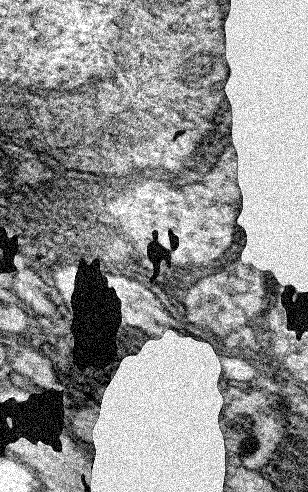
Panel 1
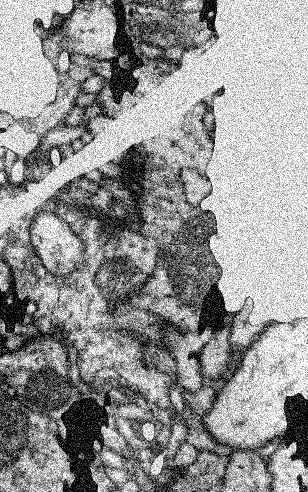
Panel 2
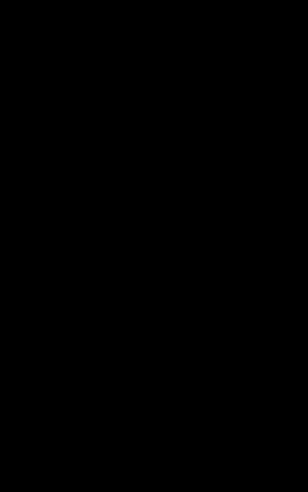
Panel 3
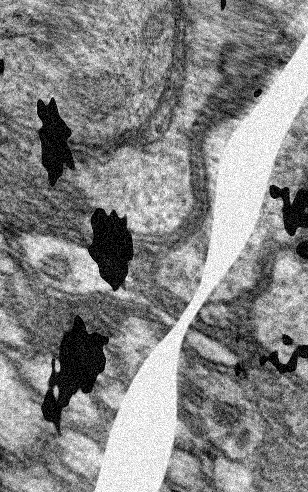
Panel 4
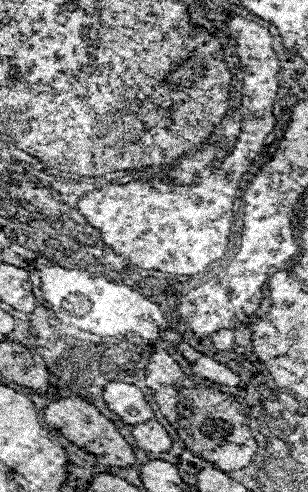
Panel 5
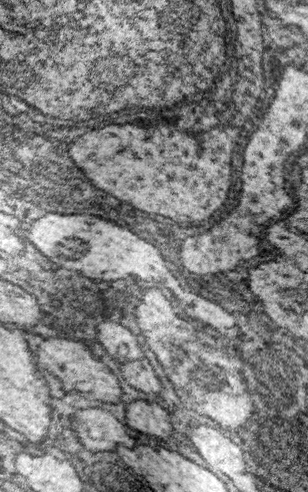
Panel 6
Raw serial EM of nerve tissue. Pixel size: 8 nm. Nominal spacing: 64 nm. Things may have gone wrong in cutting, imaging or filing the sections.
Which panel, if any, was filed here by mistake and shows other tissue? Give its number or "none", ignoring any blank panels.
2

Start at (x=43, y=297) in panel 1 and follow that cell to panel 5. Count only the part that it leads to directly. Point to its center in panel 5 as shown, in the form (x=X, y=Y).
(x=10, y=284)

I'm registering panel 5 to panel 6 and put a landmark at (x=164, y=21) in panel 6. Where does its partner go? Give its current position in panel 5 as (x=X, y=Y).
(x=165, y=79)

